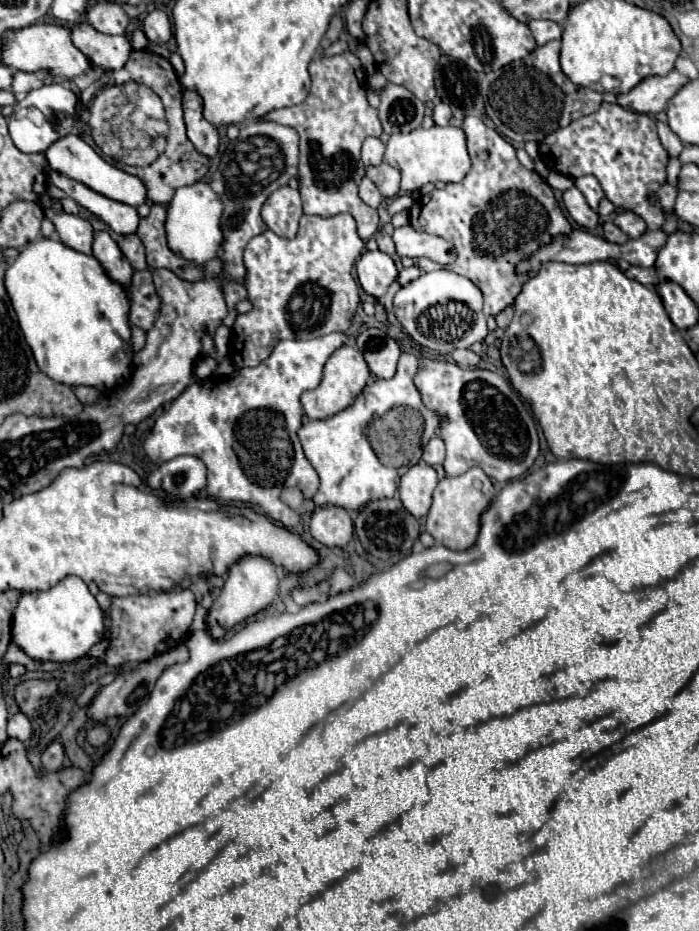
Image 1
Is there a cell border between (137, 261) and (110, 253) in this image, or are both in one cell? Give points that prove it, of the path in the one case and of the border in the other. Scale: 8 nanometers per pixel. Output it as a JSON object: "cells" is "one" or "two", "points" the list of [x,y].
{"cells":"two","points":[[115,236],[115,240],[119,244],[119,247],[121,248],[123,255],[125,255],[127,261],[129,261],[131,267],[134,270]]}

